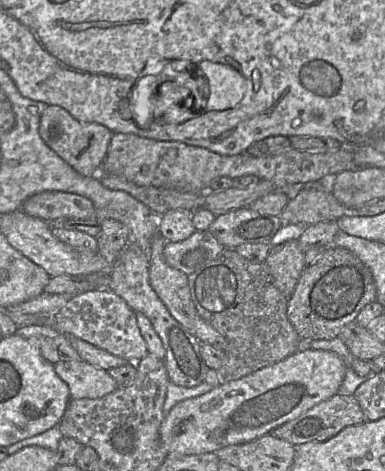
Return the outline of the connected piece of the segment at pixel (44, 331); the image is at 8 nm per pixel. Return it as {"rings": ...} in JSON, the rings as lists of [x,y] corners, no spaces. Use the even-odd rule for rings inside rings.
{"rings":[[[27,325],[16,333],[24,338],[37,339],[41,355],[51,364],[68,361],[82,361],[68,338],[55,327],[45,325]]]}

